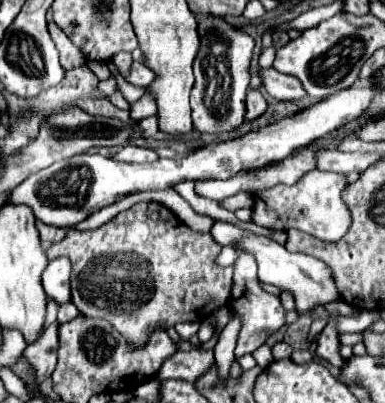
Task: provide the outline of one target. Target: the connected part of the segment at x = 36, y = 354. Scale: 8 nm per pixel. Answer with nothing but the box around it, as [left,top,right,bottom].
[22,323,58,387]

